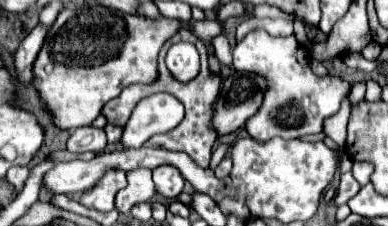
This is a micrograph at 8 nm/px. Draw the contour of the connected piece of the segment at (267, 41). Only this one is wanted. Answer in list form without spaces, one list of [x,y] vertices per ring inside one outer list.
[[[253,30],[253,32],[249,32],[245,36],[243,42],[239,42],[233,48],[233,66],[235,66],[235,70],[255,72],[255,74],[259,74],[259,76],[263,76],[267,80],[267,88],[263,92],[263,104],[257,110],[257,114],[253,118],[249,118],[247,124],[245,124],[245,128],[247,128],[247,132],[249,132],[249,136],[253,140],[267,142],[267,140],[271,140],[275,136],[279,136],[279,138],[299,138],[299,136],[305,136],[305,134],[319,134],[323,130],[323,120],[339,112],[343,98],[351,90],[351,84],[337,78],[337,76],[325,76],[325,78],[315,76],[311,72],[309,62],[311,62],[309,48],[301,46],[297,42],[295,34],[285,36],[285,38],[273,38],[265,30]]]

